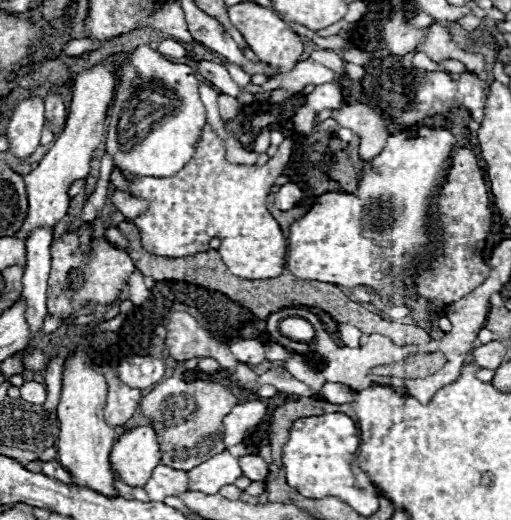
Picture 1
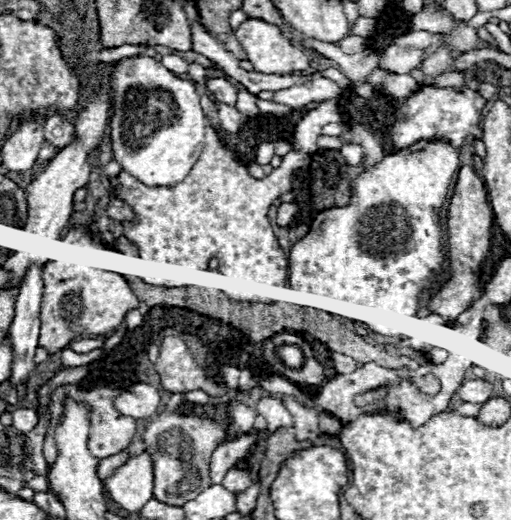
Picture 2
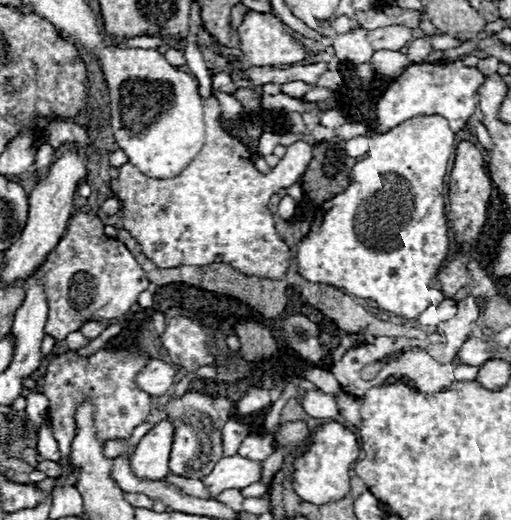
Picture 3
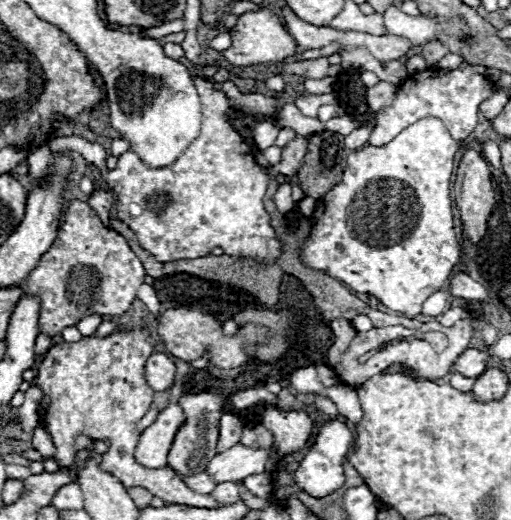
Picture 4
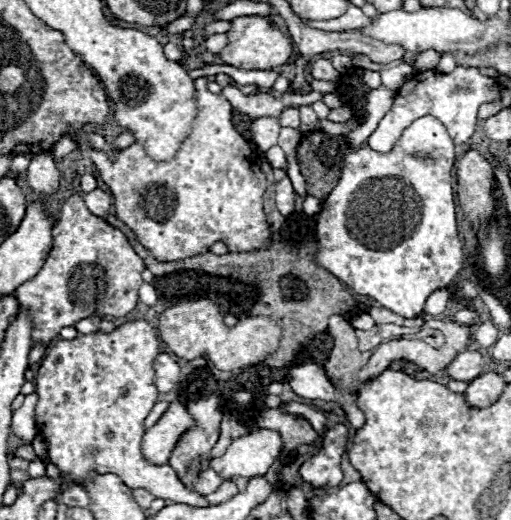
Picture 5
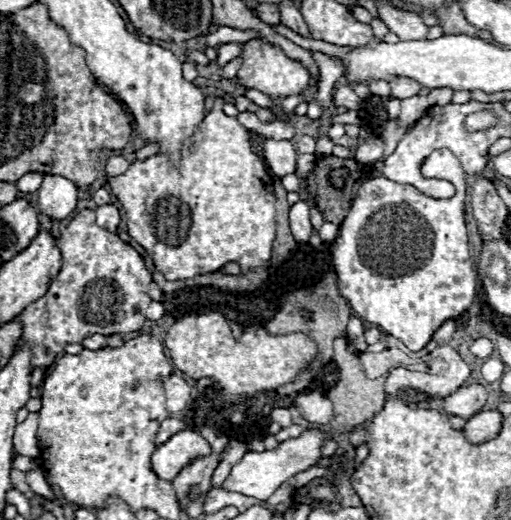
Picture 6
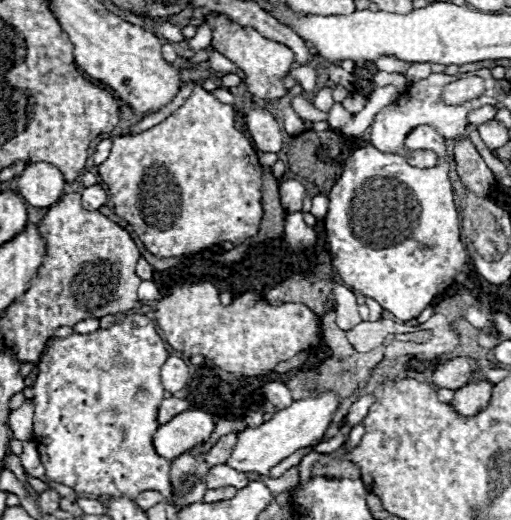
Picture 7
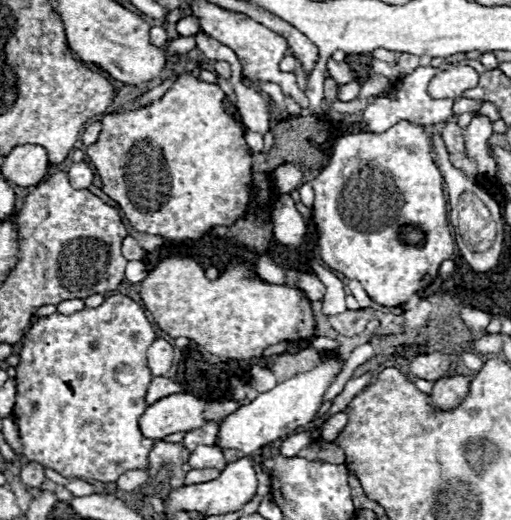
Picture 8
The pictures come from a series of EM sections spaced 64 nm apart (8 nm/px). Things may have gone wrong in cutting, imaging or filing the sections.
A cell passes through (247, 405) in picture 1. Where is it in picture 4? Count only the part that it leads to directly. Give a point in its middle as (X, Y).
(231, 428)

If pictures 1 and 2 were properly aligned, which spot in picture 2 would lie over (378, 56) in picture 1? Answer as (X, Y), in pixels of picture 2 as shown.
(382, 72)

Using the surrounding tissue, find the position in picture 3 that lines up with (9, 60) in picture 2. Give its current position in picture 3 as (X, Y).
(9, 57)

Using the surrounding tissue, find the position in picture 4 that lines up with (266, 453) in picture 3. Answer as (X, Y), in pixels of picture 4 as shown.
(263, 446)

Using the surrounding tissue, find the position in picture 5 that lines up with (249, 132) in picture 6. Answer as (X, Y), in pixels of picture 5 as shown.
(233, 109)

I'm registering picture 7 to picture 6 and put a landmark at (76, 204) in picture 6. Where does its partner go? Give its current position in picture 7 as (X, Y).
(63, 188)

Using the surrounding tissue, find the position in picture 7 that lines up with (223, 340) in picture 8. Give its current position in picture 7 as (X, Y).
(239, 357)

